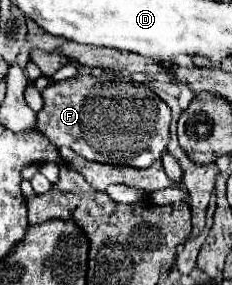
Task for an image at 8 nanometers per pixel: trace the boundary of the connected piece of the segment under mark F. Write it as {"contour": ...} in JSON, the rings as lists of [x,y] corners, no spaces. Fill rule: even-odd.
{"contour":[[[107,71],[107,79],[97,79],[95,75],[79,73],[69,81],[51,83],[41,93],[45,107],[39,113],[37,125],[41,133],[55,145],[55,147],[71,147],[77,155],[99,161],[99,163],[113,163],[113,165],[131,165],[137,169],[147,169],[151,163],[161,159],[169,143],[169,123],[171,123],[171,109],[153,93],[149,85],[137,85],[135,81]]]}

